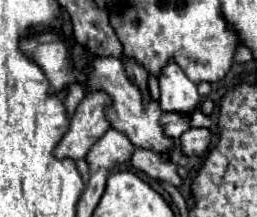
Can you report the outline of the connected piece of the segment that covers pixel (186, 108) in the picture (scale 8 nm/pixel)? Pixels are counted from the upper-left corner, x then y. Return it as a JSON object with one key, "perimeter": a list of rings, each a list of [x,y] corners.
{"perimeter":[[[172,60],[166,64],[166,68],[162,68],[158,82],[160,82],[160,106],[164,112],[192,114],[198,108],[200,96],[196,84],[188,80],[182,68]]]}

